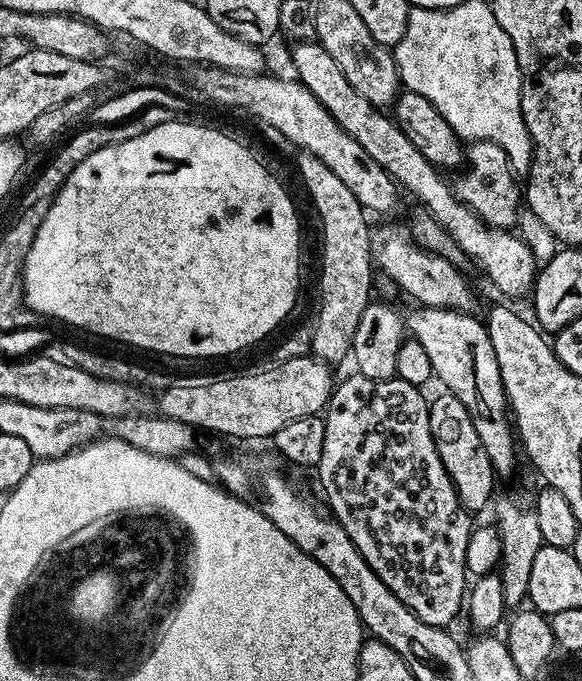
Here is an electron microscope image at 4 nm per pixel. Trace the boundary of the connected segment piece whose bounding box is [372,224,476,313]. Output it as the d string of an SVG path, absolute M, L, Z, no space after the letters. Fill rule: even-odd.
M388 224L375 225L372 228L372 250L375 267L392 279L401 293L405 292L410 299L417 300L421 309L445 308L466 313L473 311L476 296L467 278L460 273L461 269L437 252L427 252L413 241L407 231L399 232Z

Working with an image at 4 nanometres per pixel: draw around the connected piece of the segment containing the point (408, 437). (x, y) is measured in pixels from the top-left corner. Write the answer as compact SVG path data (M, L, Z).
M351 374L352 376L348 376L344 381L337 383L332 390L332 397L328 400L328 407L326 411L323 413L324 425L326 426L326 442L322 442L322 458L320 459L318 465L318 473L320 472L320 484L324 487L324 496L328 499L328 504L332 509L330 509L331 515L336 519L341 526L346 530L346 534L350 534L350 538L354 542L354 546L358 546L358 550L362 554L362 558L366 558L366 562L368 565L372 567L374 570L374 574L378 574L378 578L382 578L382 582L386 582L386 586L388 589L392 591L395 596L401 600L406 607L410 609L413 614L417 616L419 620L422 622L426 622L430 626L434 626L435 628L447 629L449 627L448 623L451 622L452 619L455 618L456 615L461 615L462 609L466 604L466 580L464 584L464 576L467 577L469 575L468 567L466 566L466 542L470 542L470 534L472 533L474 527L473 517L468 513L468 511L460 505L460 499L458 498L458 494L454 490L454 482L450 482L450 474L446 474L446 466L442 466L442 458L438 458L438 450L434 446L434 438L430 434L430 414L428 413L429 401L424 400L424 396L419 387L415 384L411 384L410 382L406 382L405 380L391 379L391 380L378 380L376 381L374 378L366 378L365 376L359 374Z

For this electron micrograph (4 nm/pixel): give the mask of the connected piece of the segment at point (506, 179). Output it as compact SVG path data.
M475 141L467 149L466 167L454 180L454 191L458 199L476 211L494 228L515 229L522 211L522 188L516 185L517 173L513 172L506 150L494 142Z

